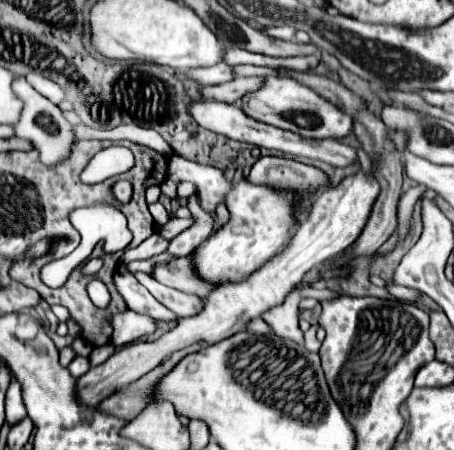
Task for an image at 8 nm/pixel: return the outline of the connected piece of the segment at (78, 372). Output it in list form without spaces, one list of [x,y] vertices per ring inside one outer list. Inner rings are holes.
[[[74,357],[74,361],[68,365],[68,371],[70,371],[70,375],[72,377],[82,377],[86,371],[90,369],[90,363],[88,363],[88,359],[86,357]]]

